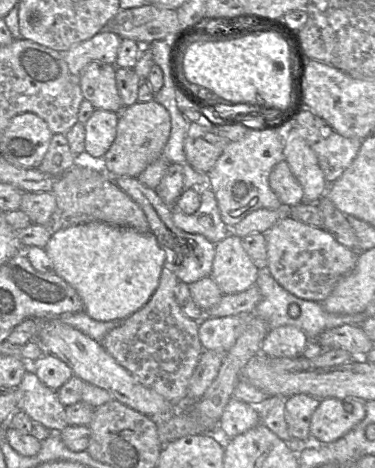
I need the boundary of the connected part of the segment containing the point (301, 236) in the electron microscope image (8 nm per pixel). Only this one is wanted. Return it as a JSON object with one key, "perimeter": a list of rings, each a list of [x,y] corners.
{"perimeter":[[[285,217],[265,234],[267,242],[267,271],[288,292],[304,300],[322,303],[336,283],[356,266],[358,252],[339,243],[325,229]]]}

